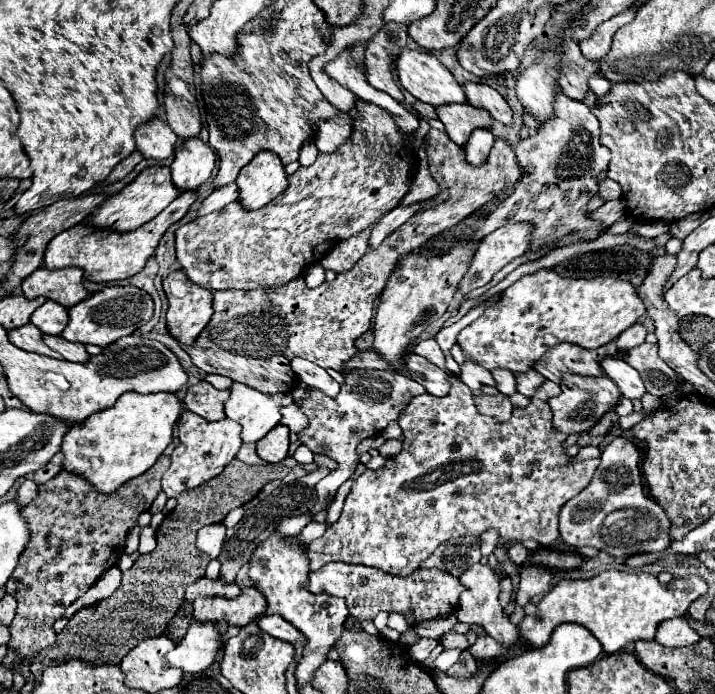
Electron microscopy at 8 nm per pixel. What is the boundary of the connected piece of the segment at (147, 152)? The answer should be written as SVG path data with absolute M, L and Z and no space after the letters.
M156 116L138 126L134 138L136 138L136 148L144 154L144 158L156 162L164 162L166 158L170 158L176 150L176 140L178 140L168 122Z

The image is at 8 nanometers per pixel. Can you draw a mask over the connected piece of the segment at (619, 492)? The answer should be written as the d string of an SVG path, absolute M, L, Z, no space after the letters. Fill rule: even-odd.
M616 436L602 452L600 466L596 468L590 484L566 502L560 510L560 536L568 546L582 548L594 546L610 556L628 558L640 552L666 550L670 546L670 520L666 512L644 494L642 474L640 474L640 454L638 448L624 436ZM622 508L644 510L644 520L604 520L608 514Z

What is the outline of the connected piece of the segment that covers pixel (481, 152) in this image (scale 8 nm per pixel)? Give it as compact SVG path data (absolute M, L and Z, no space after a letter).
M474 130L474 134L470 134L468 142L462 146L464 156L470 164L480 164L484 162L484 158L488 158L488 150L494 146L494 134L490 130Z

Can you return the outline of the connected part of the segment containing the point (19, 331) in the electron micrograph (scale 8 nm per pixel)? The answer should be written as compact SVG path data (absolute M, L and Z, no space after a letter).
M26 324L20 328L12 328L8 330L8 338L14 346L18 346L20 350L26 352L38 352L44 356L58 356L54 350L50 350L44 340L42 340L42 332L34 326L34 324Z

